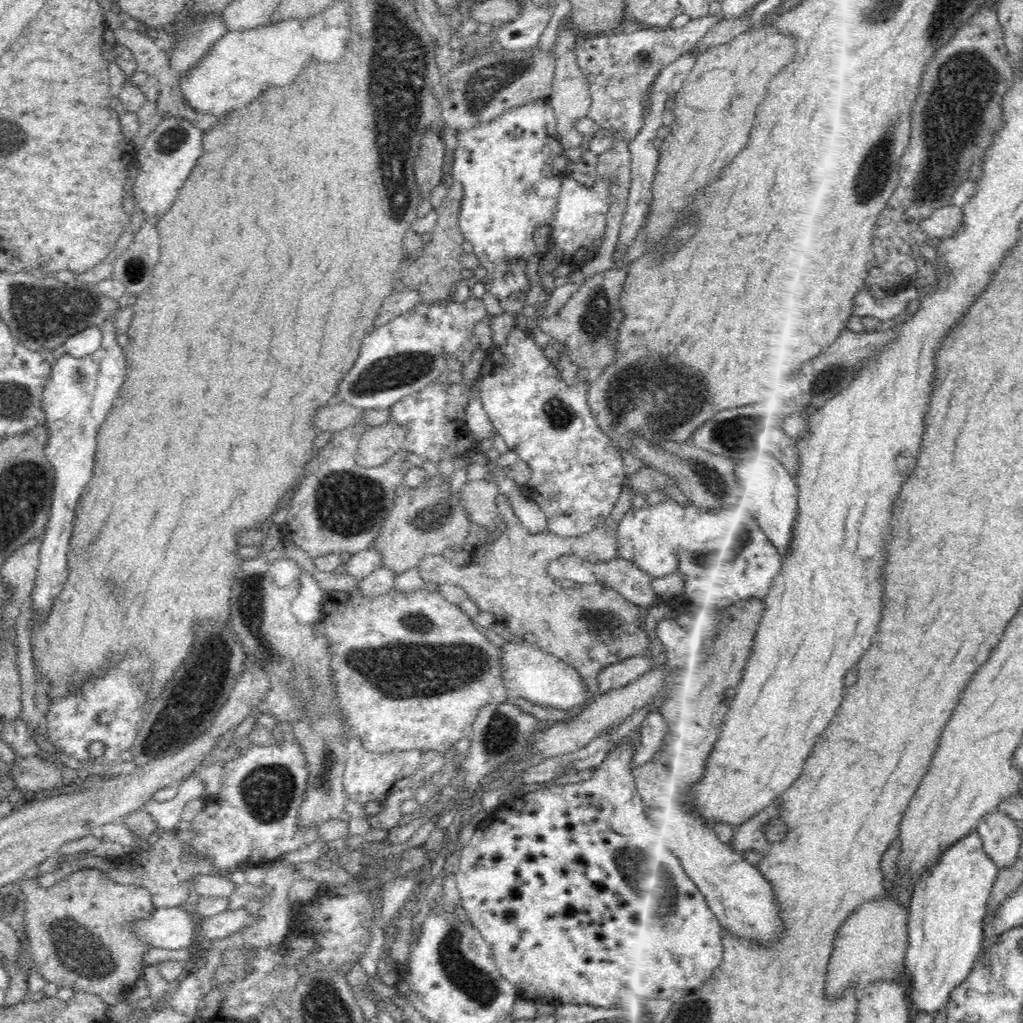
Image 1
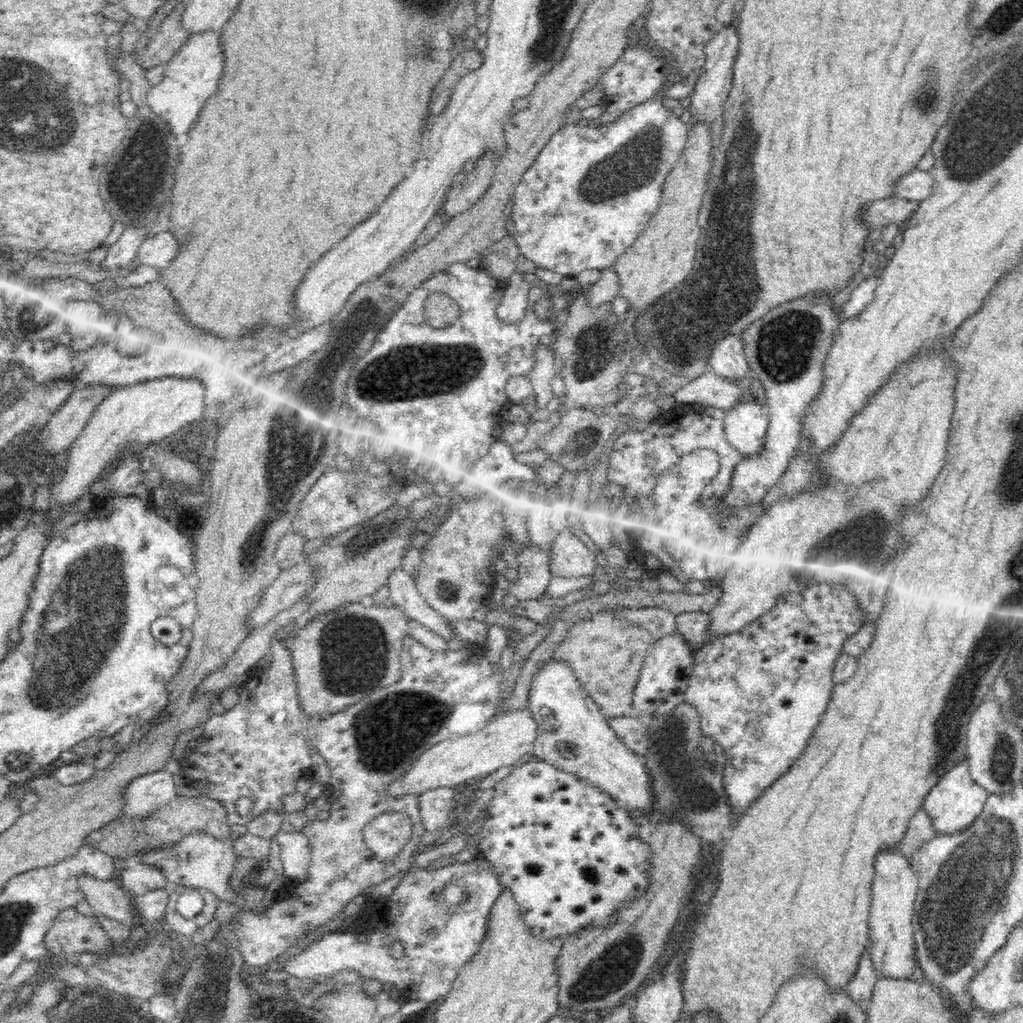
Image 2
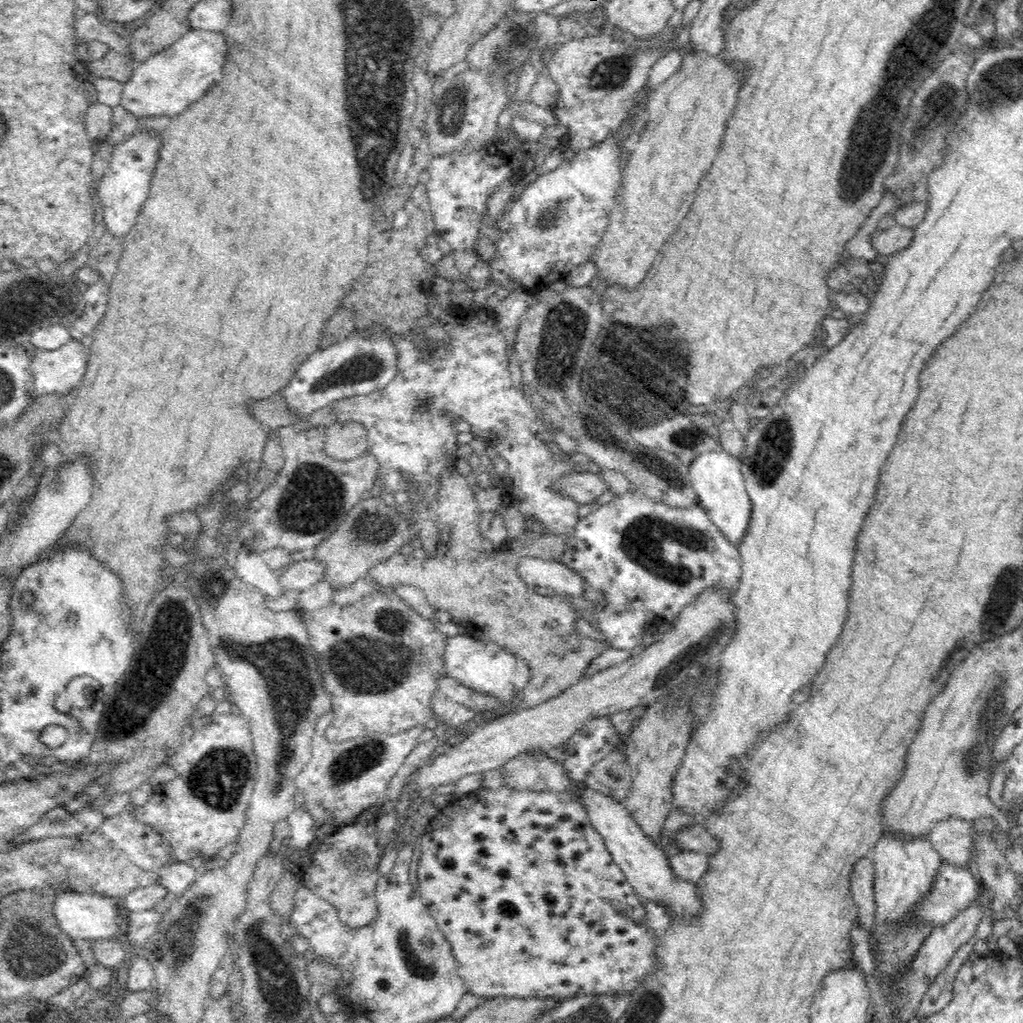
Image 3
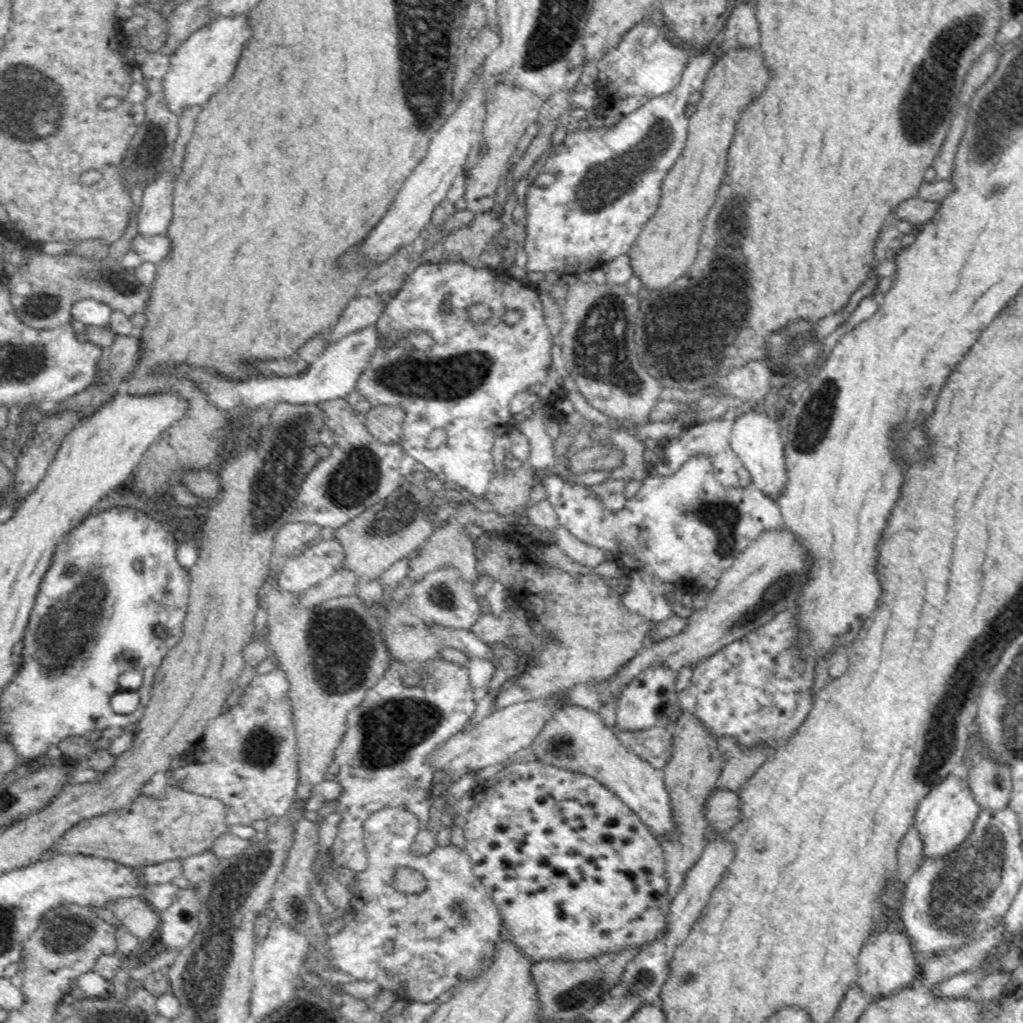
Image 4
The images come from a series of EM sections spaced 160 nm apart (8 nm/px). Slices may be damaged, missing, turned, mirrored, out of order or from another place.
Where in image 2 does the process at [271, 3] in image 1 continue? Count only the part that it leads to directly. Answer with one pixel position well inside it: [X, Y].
[209, 6]

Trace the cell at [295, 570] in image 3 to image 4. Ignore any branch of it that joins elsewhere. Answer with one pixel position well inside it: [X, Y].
[318, 562]

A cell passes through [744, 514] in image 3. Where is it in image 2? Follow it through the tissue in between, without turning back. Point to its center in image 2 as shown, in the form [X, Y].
[746, 427]

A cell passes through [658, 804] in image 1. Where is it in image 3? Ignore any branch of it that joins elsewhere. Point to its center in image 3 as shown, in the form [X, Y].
[611, 775]

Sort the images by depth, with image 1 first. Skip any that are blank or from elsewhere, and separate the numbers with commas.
1, 3, 4, 2

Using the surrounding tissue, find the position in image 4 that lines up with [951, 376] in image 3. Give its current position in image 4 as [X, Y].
[996, 351]

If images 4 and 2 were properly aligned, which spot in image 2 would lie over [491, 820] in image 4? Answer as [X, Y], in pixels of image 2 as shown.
[496, 822]

